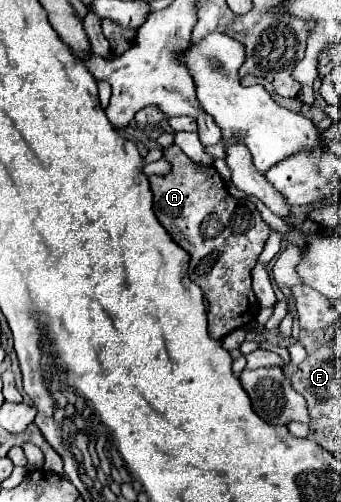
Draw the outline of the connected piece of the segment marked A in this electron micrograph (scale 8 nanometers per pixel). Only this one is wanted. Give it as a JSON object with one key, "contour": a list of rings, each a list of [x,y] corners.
{"contour":[[[177,144],[165,148],[163,156],[169,160],[171,172],[161,178],[149,178],[153,210],[171,238],[191,254],[189,278],[199,284],[209,302],[209,336],[223,338],[255,320],[259,312],[259,302],[251,288],[251,270],[271,228],[267,228],[249,198],[233,198],[227,192],[223,178],[213,166],[195,164]]]}

